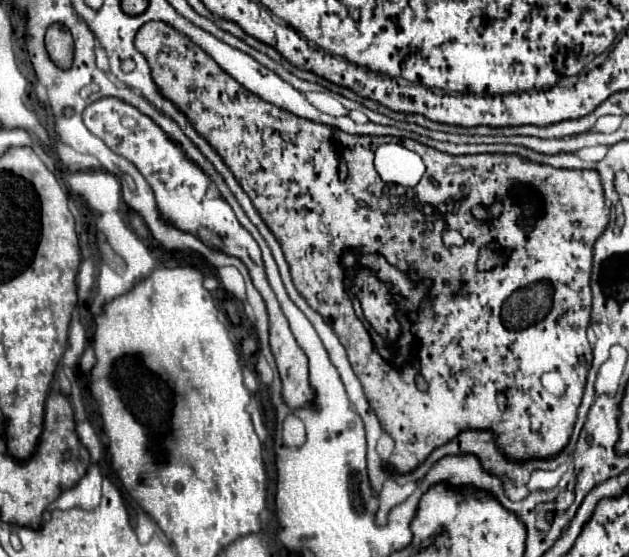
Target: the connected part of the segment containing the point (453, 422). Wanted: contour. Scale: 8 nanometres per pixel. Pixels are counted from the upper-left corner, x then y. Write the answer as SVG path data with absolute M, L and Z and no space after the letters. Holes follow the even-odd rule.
M162 21L142 25L134 43L148 59L152 79L162 95L176 103L192 125L196 125L196 131L220 153L220 157L224 157L224 163L232 169L240 185L244 185L248 197L252 197L260 217L264 217L266 225L272 233L276 233L276 239L284 249L284 257L288 257L292 281L296 281L300 295L308 301L308 305L312 305L312 309L332 321L332 329L336 329L336 335L348 349L348 359L360 377L370 407L380 419L382 429L390 433L396 443L394 453L388 459L388 465L392 465L396 473L410 473L416 465L420 465L420 461L424 461L424 457L428 457L428 453L432 453L434 447L444 445L456 437L460 429L468 427L492 429L500 449L504 449L504 455L518 461L528 457L552 457L568 443L578 405L582 401L586 375L592 365L592 347L586 339L592 303L592 245L610 219L610 211L604 205L600 175L596 171L552 169L548 165L528 163L516 155L448 155L422 143L414 143L414 151L426 165L426 175L414 187L414 197L424 205L440 209L444 229L456 229L464 239L474 239L462 247L450 247L444 255L426 255L426 239L388 235L388 185L382 183L374 169L374 151L378 145L388 143L388 137L348 135L262 101L224 73L216 61L186 35ZM496 199L502 199L504 211L492 221L492 225L478 221L470 213L474 205L490 205ZM482 247L506 251L506 263L492 271L478 273L476 261ZM346 253L380 253L400 271L416 273L412 281L432 281L426 303L418 309L418 313L414 313L414 319L410 313L412 335L418 341L418 349L408 357L408 363L404 363L402 369L396 369L380 357L364 321L354 313L346 285L346 267L342 263ZM416 363L428 383L428 391L416 389ZM554 369L566 383L566 393L562 397L550 395L540 383L542 373Z

